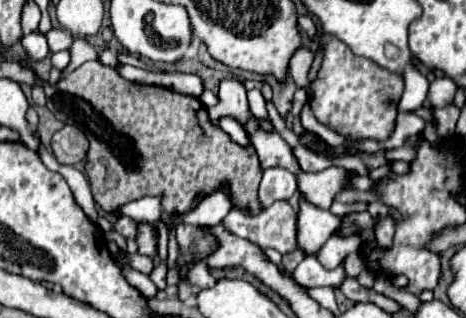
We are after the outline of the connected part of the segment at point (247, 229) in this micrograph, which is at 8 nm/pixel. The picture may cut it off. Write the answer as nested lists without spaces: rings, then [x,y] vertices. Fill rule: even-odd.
[[[278,200],[260,214],[250,216],[234,208],[222,224],[236,236],[256,242],[260,248],[276,248],[280,254],[296,250],[296,210]]]

